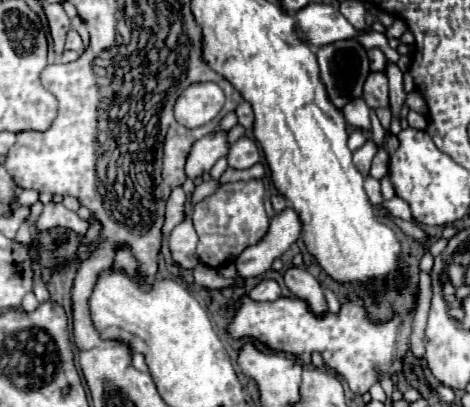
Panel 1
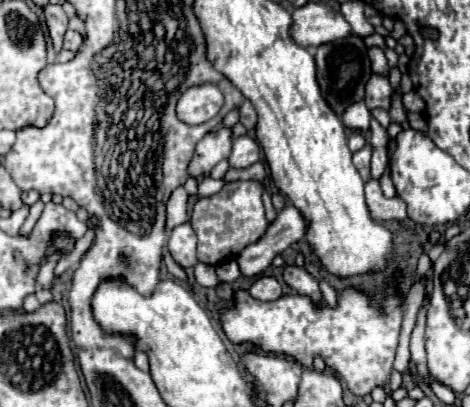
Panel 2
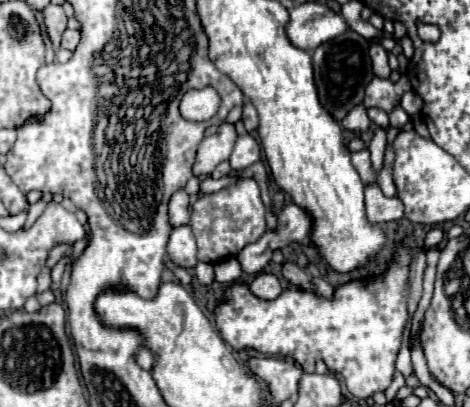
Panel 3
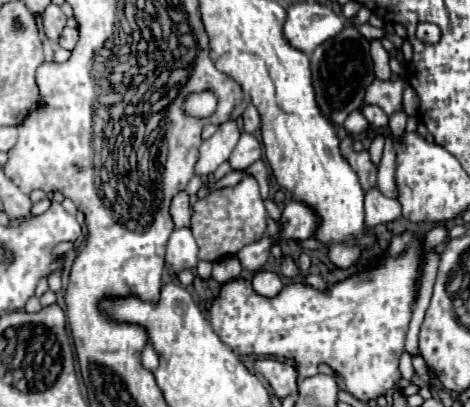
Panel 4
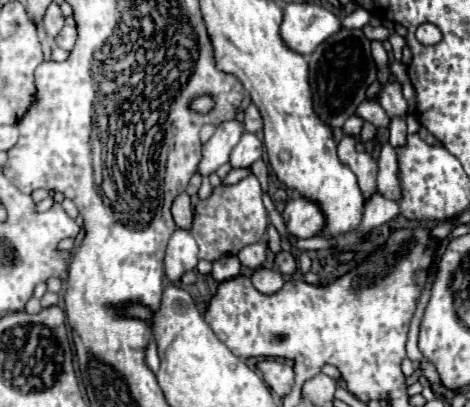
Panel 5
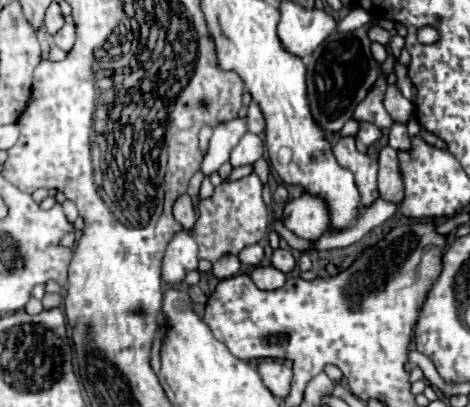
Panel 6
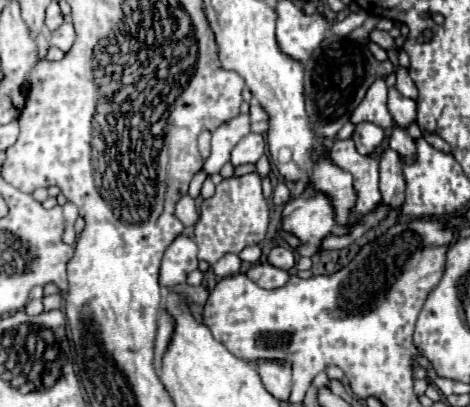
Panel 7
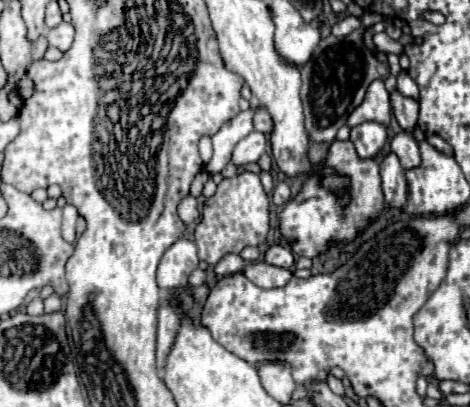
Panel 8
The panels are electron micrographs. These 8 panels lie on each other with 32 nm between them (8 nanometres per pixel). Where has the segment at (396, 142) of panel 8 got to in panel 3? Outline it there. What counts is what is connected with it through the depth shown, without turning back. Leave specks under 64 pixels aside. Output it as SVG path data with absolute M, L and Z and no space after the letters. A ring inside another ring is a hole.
M398 106L398 108L394 108L394 112L390 114L390 126L392 128L398 128L398 130L402 130L404 128L404 124L410 120L410 116Z

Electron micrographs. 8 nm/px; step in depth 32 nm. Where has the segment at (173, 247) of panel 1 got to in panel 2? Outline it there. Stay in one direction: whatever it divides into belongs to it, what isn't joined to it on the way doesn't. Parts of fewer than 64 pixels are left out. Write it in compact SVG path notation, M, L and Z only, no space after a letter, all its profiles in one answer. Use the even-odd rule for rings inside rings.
M186 222L182 226L176 226L170 232L168 252L176 260L176 264L180 264L182 268L194 268L198 264L198 258L196 258L196 234L194 234L190 222Z

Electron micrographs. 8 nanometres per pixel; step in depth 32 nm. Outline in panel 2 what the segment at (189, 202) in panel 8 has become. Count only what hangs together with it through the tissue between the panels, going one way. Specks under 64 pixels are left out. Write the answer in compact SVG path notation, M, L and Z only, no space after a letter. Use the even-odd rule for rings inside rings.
M178 188L172 192L166 210L168 210L168 224L166 224L168 230L172 230L188 220L188 194L184 188Z

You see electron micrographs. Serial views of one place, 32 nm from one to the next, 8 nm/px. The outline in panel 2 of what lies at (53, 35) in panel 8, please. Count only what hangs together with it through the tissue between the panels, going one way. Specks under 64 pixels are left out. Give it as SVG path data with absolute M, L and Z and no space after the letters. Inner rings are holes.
M68 30L68 32L64 34L64 48L66 48L66 50L72 50L72 52L76 52L76 50L80 48L80 44L82 44L82 36L80 36L78 32L74 32L74 30Z

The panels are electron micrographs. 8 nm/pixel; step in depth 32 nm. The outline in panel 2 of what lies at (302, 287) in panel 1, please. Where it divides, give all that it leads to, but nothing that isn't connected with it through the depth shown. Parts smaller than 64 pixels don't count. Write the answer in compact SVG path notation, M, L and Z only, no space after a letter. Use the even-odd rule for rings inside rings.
M284 266L284 280L294 292L310 296L314 302L322 300L322 294L318 292L318 282L304 268Z

